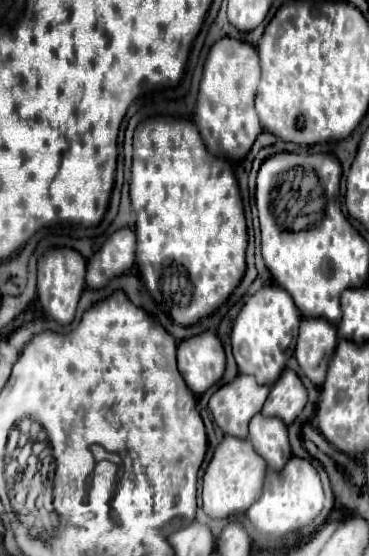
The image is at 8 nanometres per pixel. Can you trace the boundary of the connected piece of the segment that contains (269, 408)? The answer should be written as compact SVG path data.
M285 369L277 383L271 387L271 393L263 405L265 417L279 417L285 425L291 425L307 403L307 391L295 371Z

